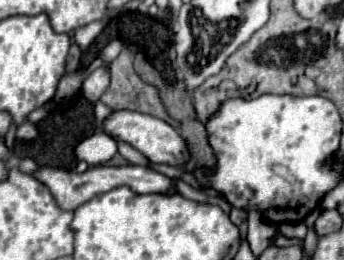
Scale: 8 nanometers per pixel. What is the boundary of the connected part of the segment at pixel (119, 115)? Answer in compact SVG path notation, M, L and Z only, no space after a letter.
M112 110L110 116L102 122L102 130L120 142L132 144L136 150L140 150L152 164L172 164L180 166L188 160L188 148L182 136L164 120L154 118L150 114L142 112L132 112L132 110Z

